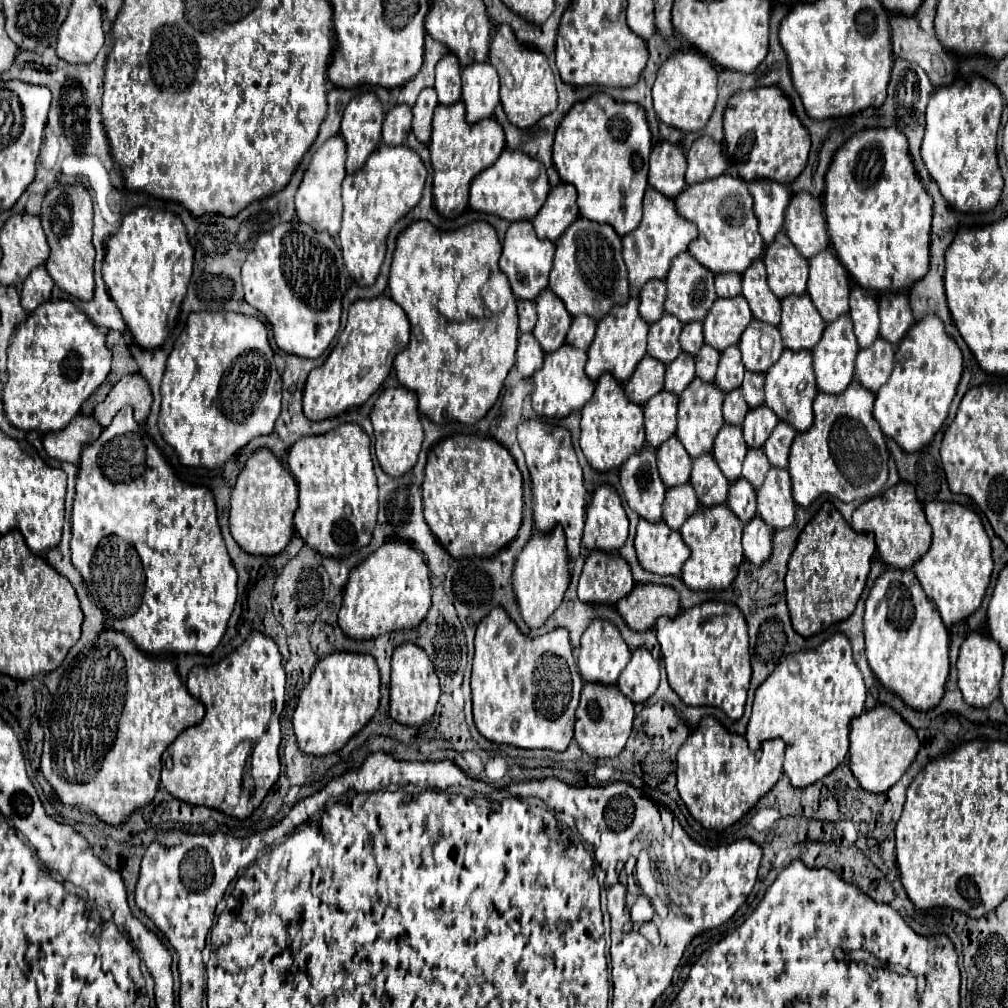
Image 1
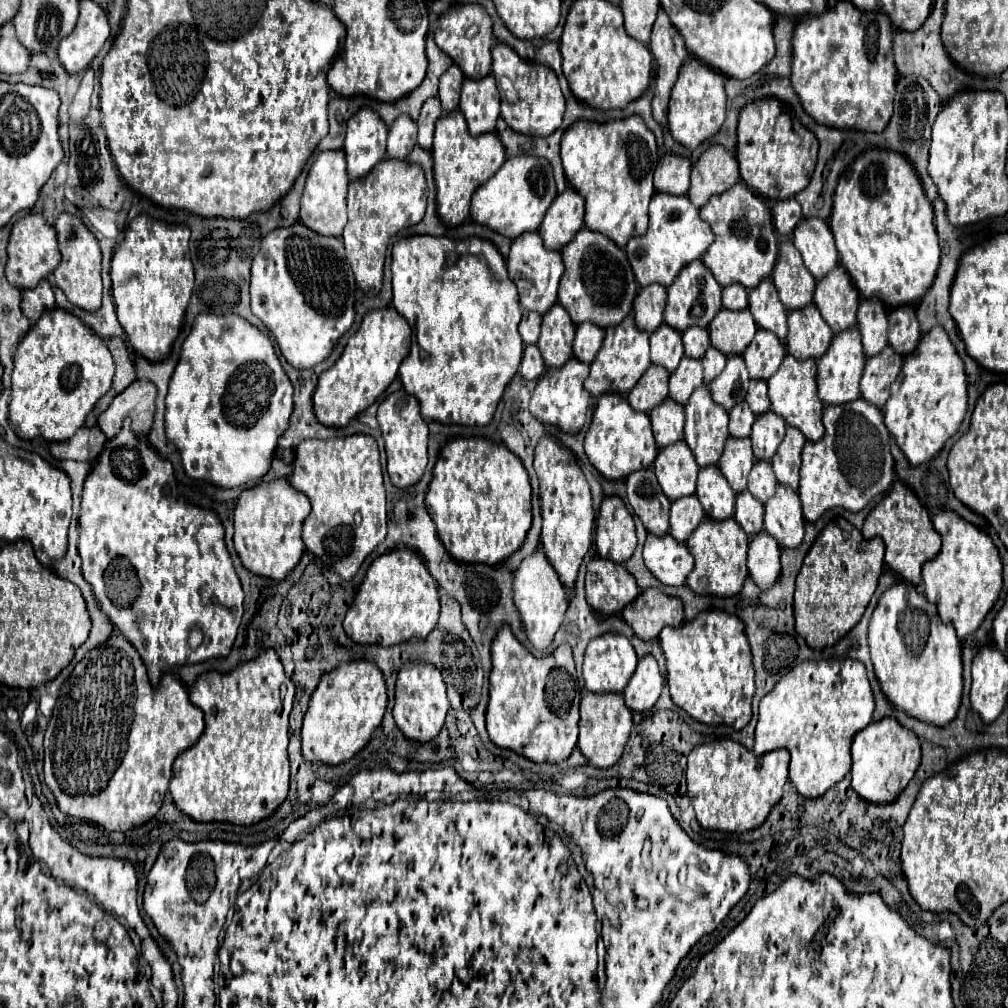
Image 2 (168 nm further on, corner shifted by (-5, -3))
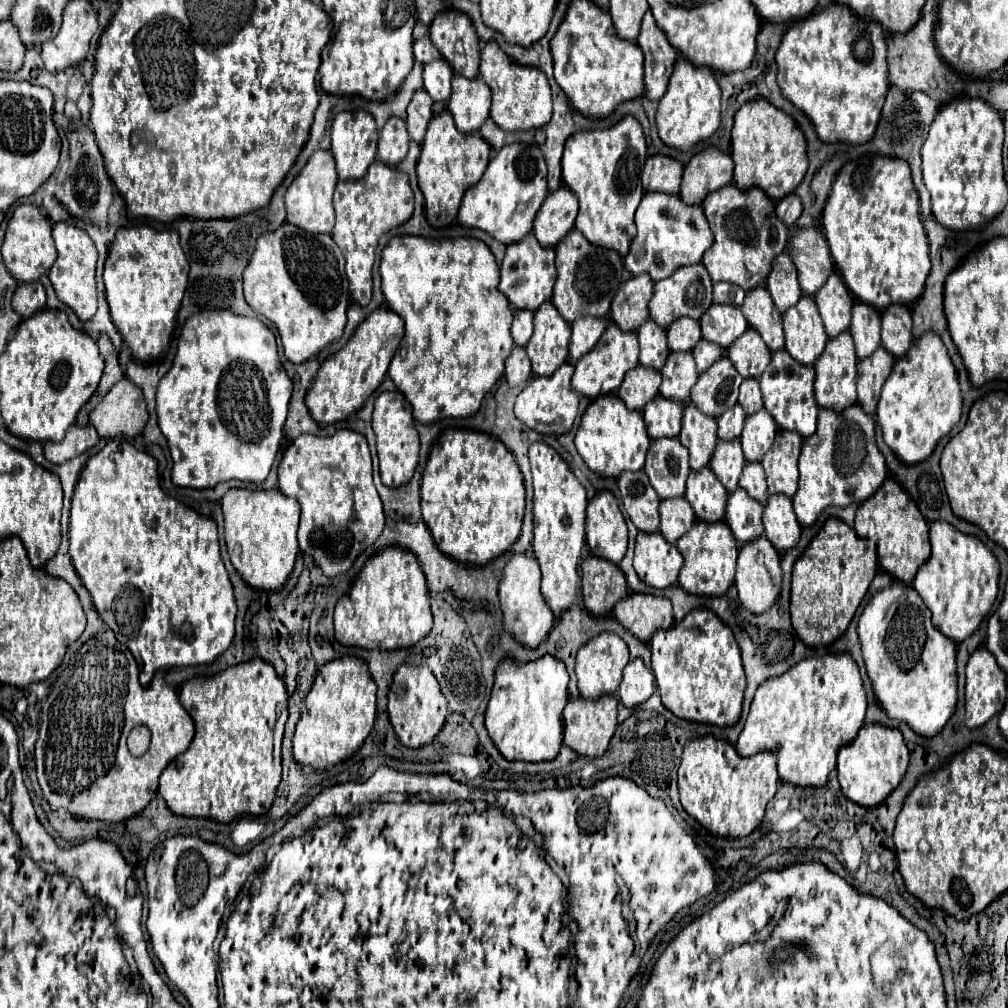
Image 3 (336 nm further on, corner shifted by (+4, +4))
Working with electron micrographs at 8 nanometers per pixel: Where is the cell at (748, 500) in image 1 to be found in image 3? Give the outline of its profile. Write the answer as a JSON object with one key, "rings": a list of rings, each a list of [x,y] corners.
{"rings":[[[741,487],[729,495],[725,523],[731,527],[739,543],[745,543],[745,541],[751,541],[751,537],[763,535],[761,515],[763,515],[763,505],[753,497],[749,497],[747,491],[743,491]]]}

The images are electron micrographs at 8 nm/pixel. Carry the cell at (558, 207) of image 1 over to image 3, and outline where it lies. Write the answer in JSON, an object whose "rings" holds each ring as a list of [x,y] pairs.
{"rings":[[[559,187],[557,191],[549,193],[543,201],[537,217],[533,233],[543,247],[557,245],[575,225],[577,217],[577,197],[567,187]]]}

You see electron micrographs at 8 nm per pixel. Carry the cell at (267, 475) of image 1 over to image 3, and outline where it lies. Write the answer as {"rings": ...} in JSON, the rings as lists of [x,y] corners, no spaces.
{"rings":[[[229,489],[221,499],[221,509],[225,517],[225,543],[237,573],[255,589],[281,589],[293,571],[297,559],[297,523],[299,523],[299,501],[295,497],[283,495],[279,489]]]}

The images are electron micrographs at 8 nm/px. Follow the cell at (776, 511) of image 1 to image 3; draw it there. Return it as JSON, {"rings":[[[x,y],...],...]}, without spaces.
{"rings":[[[783,493],[769,495],[763,509],[765,537],[773,543],[773,547],[777,547],[777,551],[791,549],[791,545],[799,541],[801,533],[801,525],[791,509],[791,499]]]}

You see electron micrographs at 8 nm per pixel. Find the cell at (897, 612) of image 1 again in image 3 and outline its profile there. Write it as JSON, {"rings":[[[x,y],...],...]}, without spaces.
{"rings":[[[893,583],[877,591],[867,603],[857,629],[867,675],[887,715],[905,721],[919,735],[937,735],[957,703],[957,643],[933,625],[931,611],[923,605],[919,593],[905,583]]]}

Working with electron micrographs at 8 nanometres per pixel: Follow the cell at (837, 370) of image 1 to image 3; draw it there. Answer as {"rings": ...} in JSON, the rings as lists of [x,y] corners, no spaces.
{"rings":[[[843,331],[837,337],[829,339],[825,345],[825,351],[819,355],[815,361],[815,401],[819,407],[829,407],[829,409],[845,409],[847,405],[857,403],[857,393],[855,393],[855,375],[857,375],[857,355],[853,347],[853,337],[851,333]]]}

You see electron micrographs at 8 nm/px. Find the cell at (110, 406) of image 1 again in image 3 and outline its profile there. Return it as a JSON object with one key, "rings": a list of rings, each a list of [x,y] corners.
{"rings":[[[123,377],[91,411],[89,423],[101,437],[131,439],[143,431],[147,417],[147,405],[139,385]]]}

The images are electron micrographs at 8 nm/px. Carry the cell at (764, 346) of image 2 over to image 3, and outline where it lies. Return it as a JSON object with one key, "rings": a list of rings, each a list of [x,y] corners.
{"rings":[[[749,327],[727,351],[729,351],[731,363],[735,365],[739,375],[743,375],[745,379],[761,377],[763,369],[771,359],[769,347],[753,327]]]}

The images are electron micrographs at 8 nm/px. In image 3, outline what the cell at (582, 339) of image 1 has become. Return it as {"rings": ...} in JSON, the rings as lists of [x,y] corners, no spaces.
{"rings":[[[581,317],[579,321],[571,323],[571,343],[569,343],[571,363],[577,363],[587,351],[595,347],[605,325],[607,319],[599,319],[599,317]]]}

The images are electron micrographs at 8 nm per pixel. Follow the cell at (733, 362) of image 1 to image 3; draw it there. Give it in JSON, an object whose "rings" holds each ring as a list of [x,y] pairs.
{"rings":[[[729,357],[715,361],[705,373],[699,375],[691,389],[691,401],[707,415],[719,417],[737,403],[737,393],[743,377],[737,373]]]}

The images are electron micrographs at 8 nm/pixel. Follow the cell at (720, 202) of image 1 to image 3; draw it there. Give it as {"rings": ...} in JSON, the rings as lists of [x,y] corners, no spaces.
{"rings":[[[729,183],[709,193],[701,207],[713,231],[713,247],[703,255],[711,279],[735,283],[745,291],[761,285],[771,271],[773,257],[787,247],[787,227],[775,217],[775,201],[761,189],[741,191]]]}

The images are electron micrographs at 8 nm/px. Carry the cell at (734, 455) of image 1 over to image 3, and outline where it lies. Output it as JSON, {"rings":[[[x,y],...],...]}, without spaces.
{"rings":[[[719,439],[709,467],[713,469],[713,473],[729,493],[733,493],[739,487],[743,465],[745,465],[745,457],[743,457],[739,439],[731,439],[731,441]]]}

